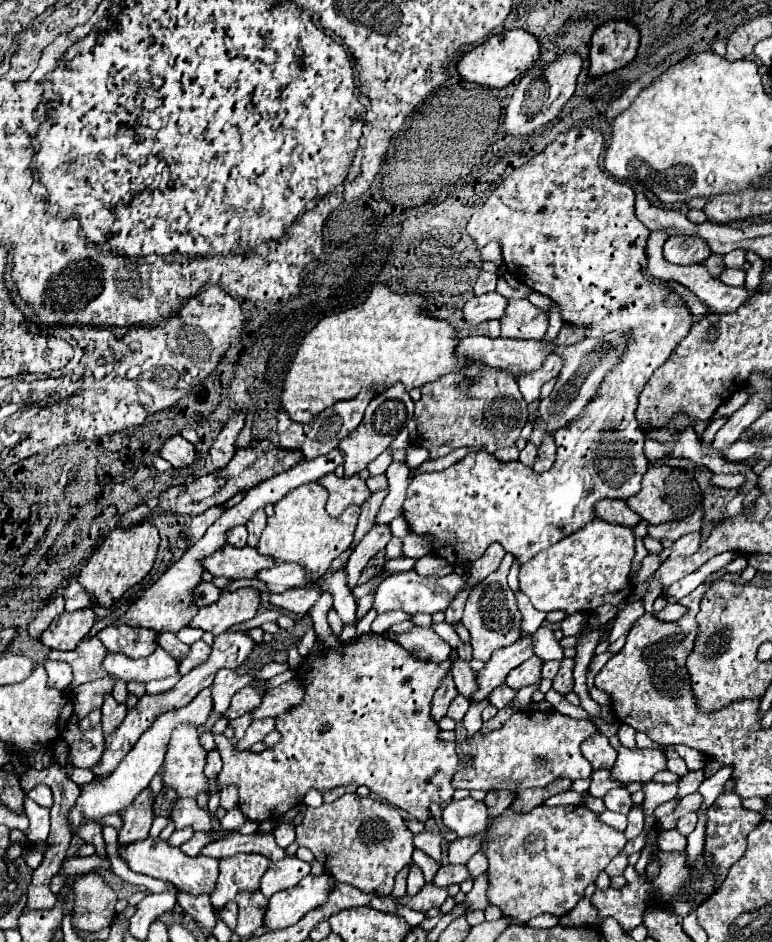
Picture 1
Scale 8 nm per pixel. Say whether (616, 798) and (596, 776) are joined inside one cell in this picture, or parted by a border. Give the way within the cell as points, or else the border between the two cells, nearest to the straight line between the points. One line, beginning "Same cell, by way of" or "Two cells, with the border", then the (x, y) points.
Two cells, with the border (603, 799), (603, 797), (605, 797), (605, 795), (609, 791), (611, 791), (611, 789), (618, 789), (623, 787), (624, 785)

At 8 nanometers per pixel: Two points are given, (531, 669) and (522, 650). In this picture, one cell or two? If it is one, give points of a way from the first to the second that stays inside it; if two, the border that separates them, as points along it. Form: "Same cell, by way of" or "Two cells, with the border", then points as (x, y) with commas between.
Two cells, with the border (505, 684), (507, 675), (513, 669), (515, 669), (515, 667), (521, 665), (523, 661), (527, 661), (527, 659), (533, 657), (534, 654)

